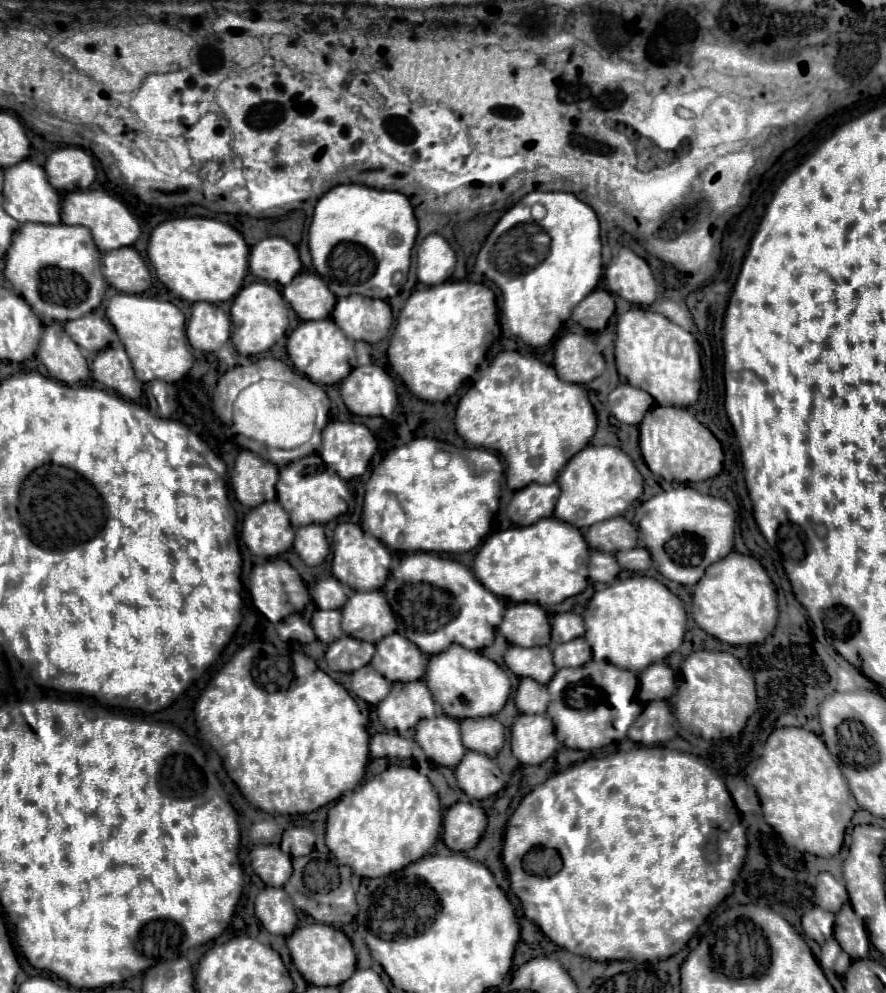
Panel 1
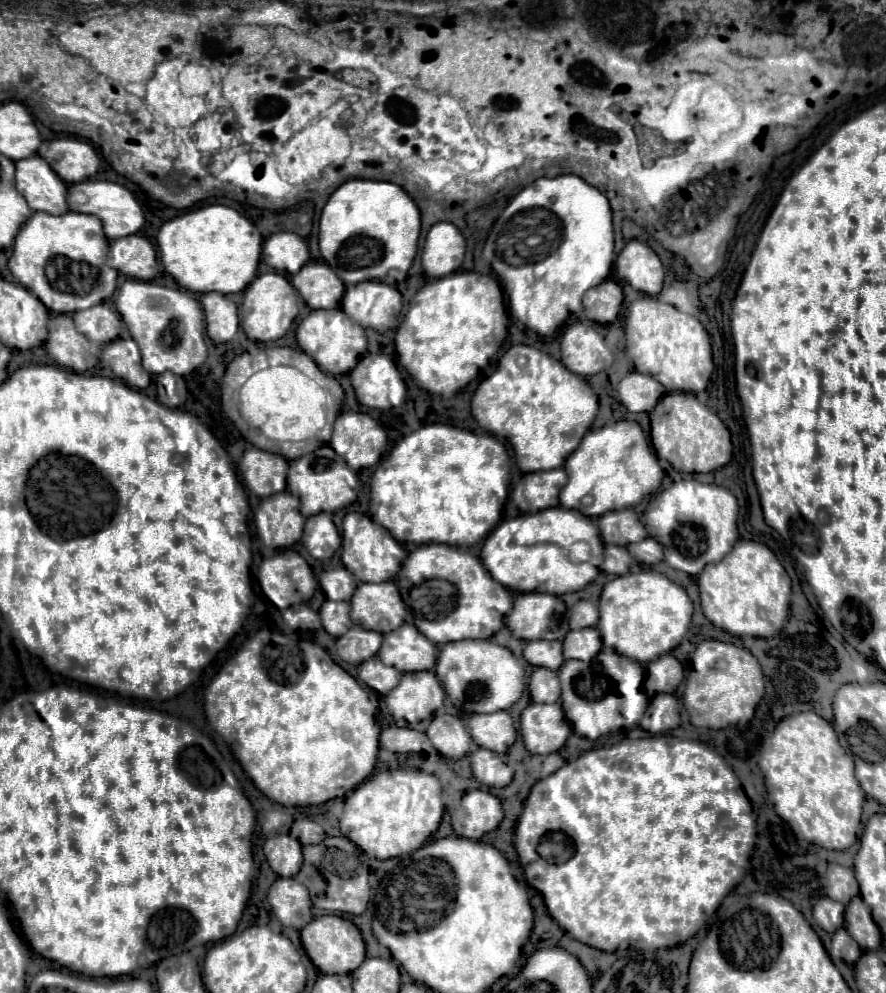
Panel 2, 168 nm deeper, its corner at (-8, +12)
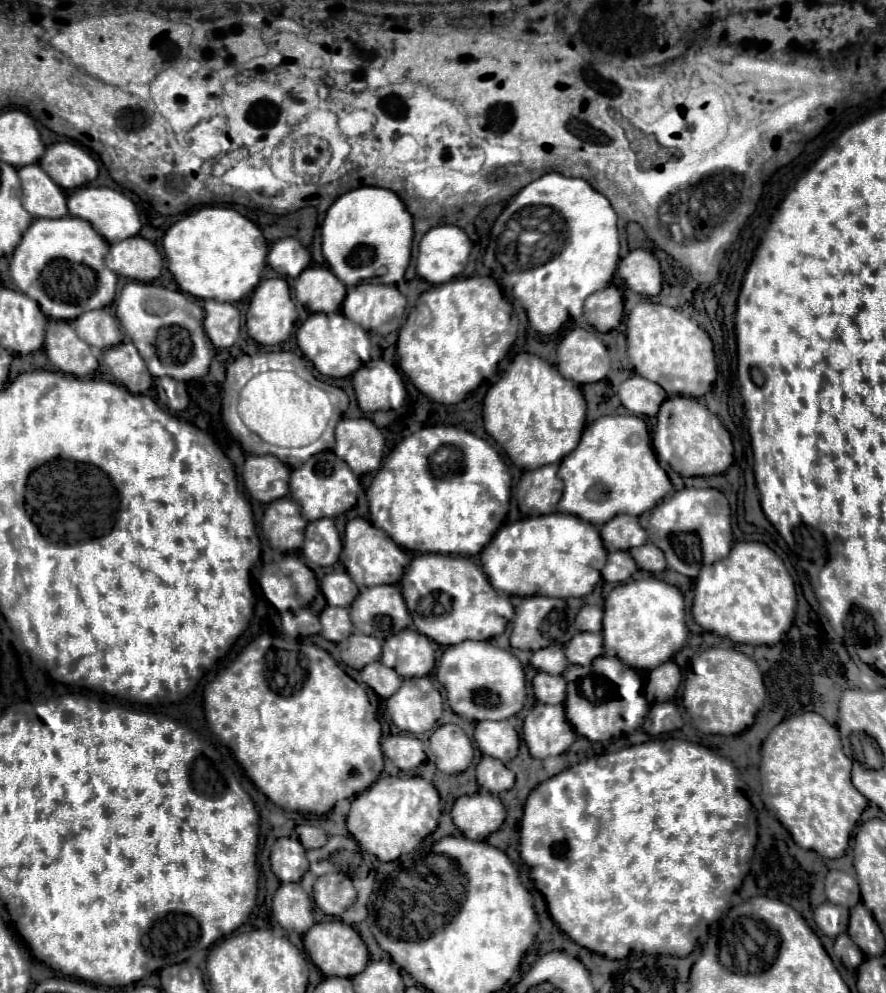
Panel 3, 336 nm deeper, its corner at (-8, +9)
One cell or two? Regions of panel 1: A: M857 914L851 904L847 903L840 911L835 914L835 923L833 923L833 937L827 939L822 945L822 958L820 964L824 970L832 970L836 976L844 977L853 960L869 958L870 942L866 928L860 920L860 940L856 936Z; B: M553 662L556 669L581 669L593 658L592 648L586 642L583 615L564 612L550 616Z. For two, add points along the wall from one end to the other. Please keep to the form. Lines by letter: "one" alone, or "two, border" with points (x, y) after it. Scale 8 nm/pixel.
A: two, border (833, 936), (838, 945), (853, 959)
B: two, border (582, 637), (574, 637), (568, 641), (557, 643), (552, 648)

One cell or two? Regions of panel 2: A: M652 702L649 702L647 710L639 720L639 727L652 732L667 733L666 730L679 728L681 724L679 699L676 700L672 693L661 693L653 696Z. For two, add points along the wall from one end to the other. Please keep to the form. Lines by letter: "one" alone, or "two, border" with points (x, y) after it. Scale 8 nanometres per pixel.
A: one

